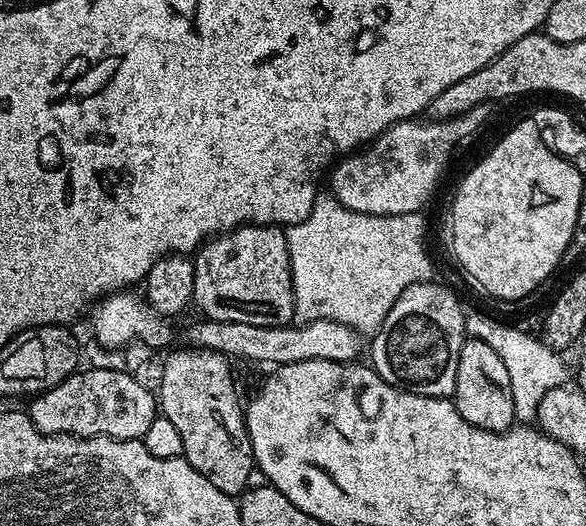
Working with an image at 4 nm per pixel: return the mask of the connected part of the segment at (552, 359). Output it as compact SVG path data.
M488 317L484 321L484 329L476 329L474 336L490 343L498 359L502 359L502 364L510 375L510 395L514 395L514 411L521 422L531 422L546 393L569 380L568 369L560 358L563 356L544 344L539 336L531 337L524 329L515 329L512 325L503 325Z

